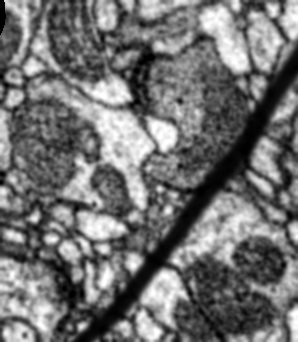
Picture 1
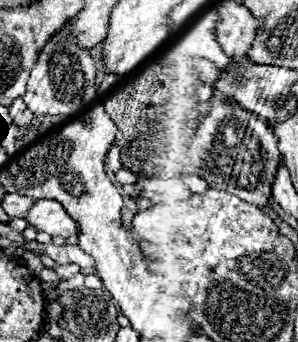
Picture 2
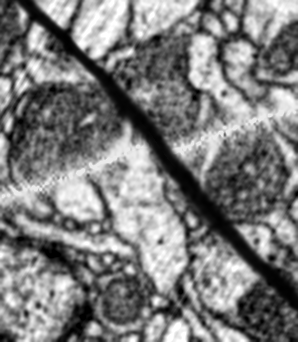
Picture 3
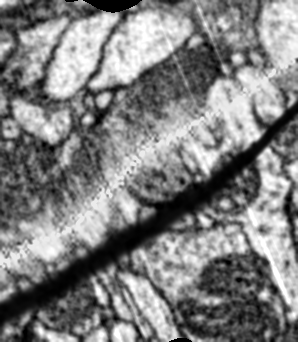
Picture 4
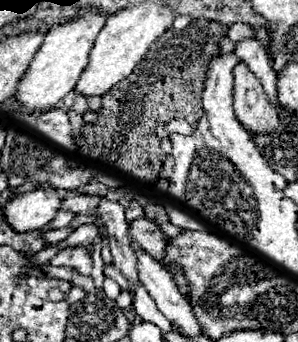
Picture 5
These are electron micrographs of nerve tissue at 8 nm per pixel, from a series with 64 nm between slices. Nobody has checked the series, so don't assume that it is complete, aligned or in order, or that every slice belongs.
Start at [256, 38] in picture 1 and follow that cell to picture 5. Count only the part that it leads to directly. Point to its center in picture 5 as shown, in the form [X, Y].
[252, 110]

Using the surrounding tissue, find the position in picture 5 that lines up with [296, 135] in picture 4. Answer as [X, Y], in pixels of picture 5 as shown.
[292, 153]

